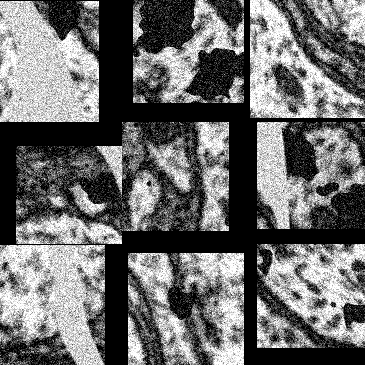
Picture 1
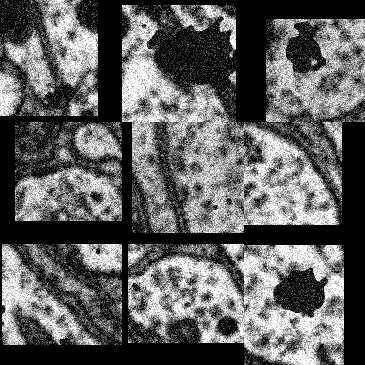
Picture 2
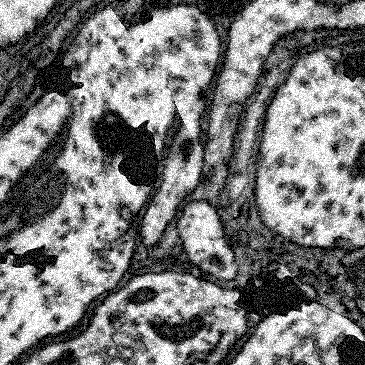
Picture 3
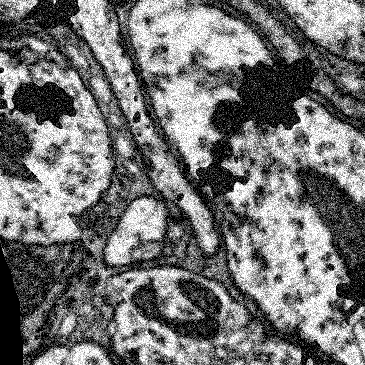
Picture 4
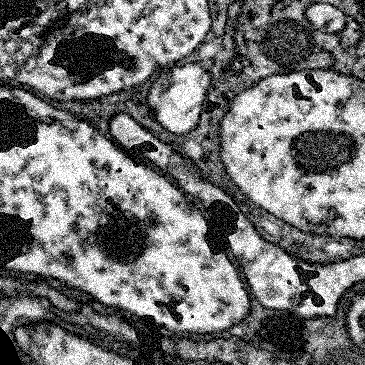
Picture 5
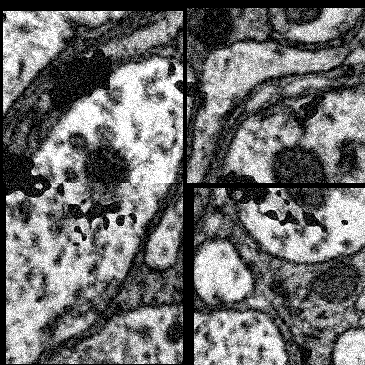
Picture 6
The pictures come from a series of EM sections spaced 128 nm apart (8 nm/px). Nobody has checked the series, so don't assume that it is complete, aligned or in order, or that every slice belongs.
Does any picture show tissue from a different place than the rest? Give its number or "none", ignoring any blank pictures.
none

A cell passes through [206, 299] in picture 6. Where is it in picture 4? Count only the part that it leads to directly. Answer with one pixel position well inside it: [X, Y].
[138, 237]

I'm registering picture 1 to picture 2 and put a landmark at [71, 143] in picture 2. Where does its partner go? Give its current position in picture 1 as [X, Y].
[59, 196]

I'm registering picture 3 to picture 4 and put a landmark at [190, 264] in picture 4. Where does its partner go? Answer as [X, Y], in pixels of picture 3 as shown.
[157, 269]

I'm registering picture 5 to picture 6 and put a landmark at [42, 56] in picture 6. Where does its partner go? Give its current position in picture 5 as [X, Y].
[116, 354]

